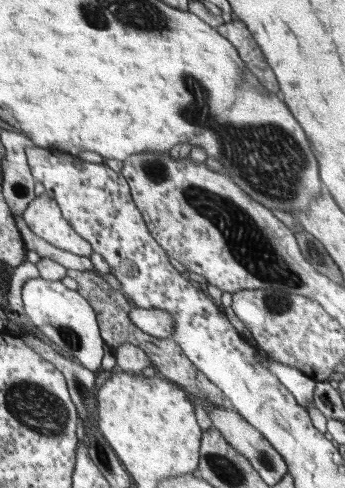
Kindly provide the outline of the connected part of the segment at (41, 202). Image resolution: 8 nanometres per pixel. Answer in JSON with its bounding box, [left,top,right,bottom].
[23,194,92,257]

